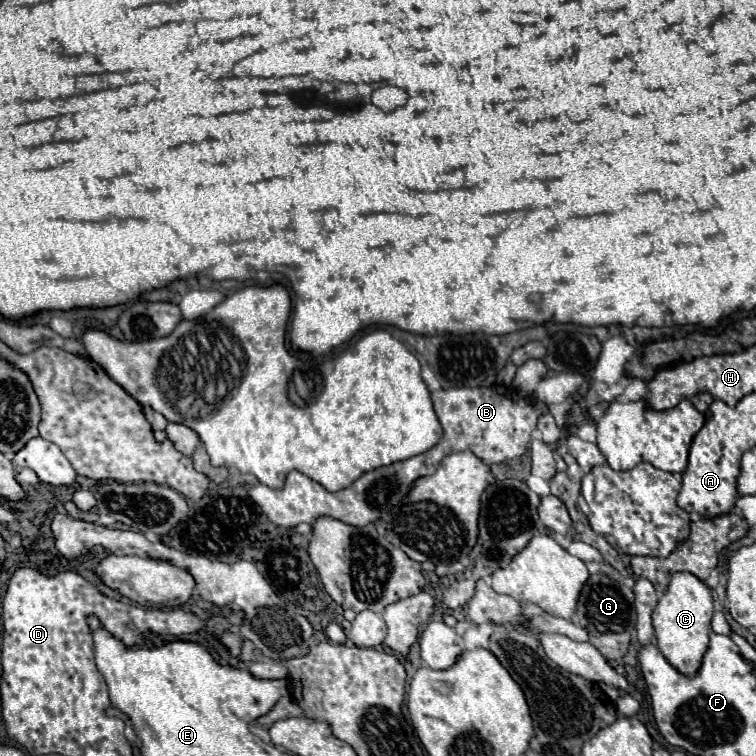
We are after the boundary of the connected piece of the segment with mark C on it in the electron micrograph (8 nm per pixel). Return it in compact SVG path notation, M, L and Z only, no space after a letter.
M682 571L672 575L666 593L652 613L656 645L680 673L696 673L696 669L700 667L700 657L704 657L708 649L708 637L712 633L710 621L714 613L712 599L712 589L702 579L688 571Z

